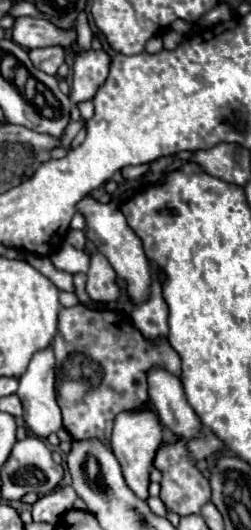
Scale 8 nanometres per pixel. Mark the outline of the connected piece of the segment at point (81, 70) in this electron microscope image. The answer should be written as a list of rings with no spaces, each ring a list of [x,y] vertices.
[[[102,49],[76,55],[72,67],[72,93],[70,93],[70,99],[74,103],[94,97],[96,87],[100,87],[100,83],[108,75],[108,63],[110,57]]]

